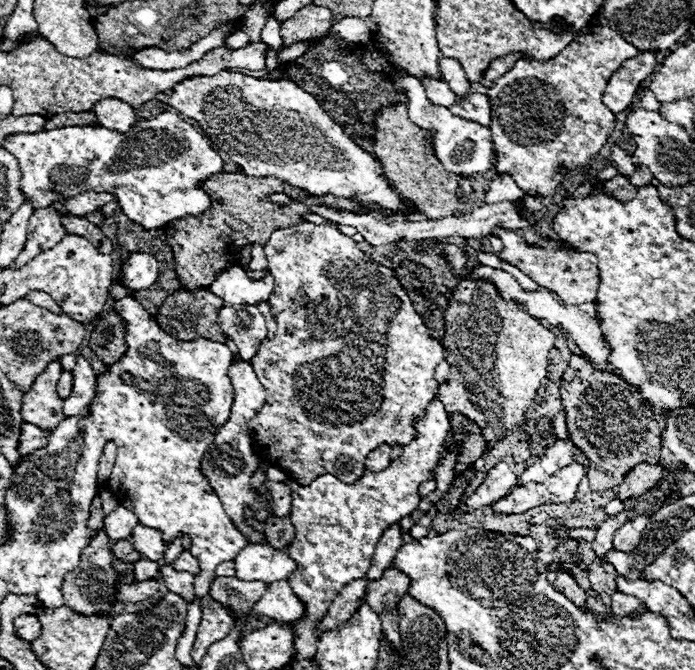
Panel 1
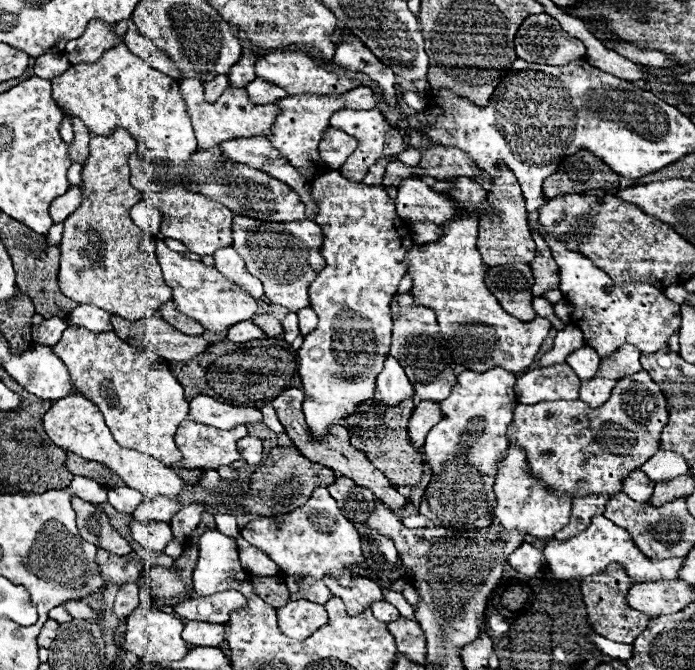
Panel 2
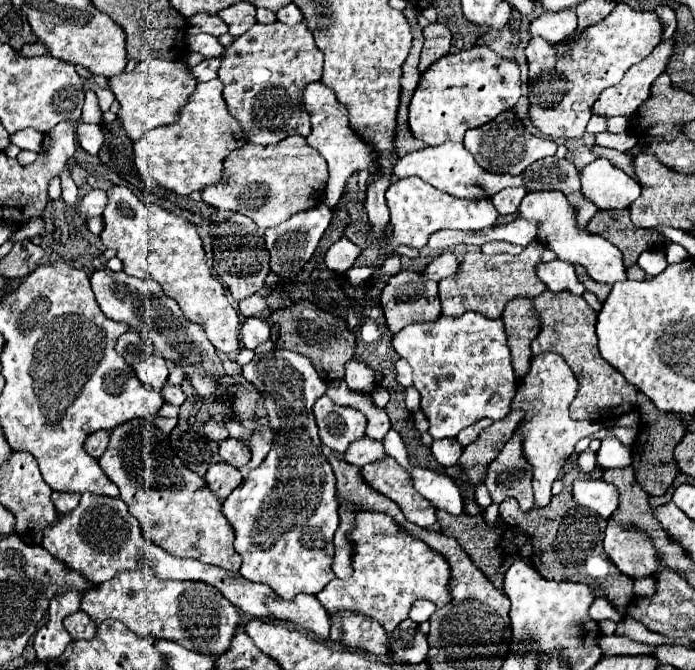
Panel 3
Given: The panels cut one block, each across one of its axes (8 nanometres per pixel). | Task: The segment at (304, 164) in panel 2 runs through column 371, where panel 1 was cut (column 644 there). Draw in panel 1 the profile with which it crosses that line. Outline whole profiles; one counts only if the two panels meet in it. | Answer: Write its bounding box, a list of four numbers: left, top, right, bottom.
[638,88,660,110]

